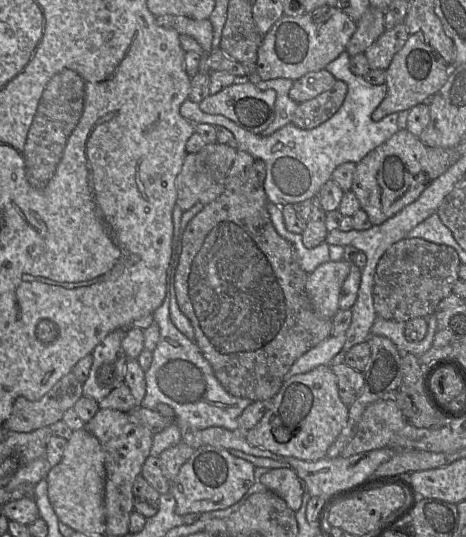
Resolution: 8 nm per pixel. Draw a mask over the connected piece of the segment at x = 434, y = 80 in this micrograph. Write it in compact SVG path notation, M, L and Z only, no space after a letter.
M410 34L403 48L395 54L385 70L387 94L372 113L374 121L380 121L387 115L409 111L414 106L427 102L446 83L449 68L441 56L429 46L422 34Z

